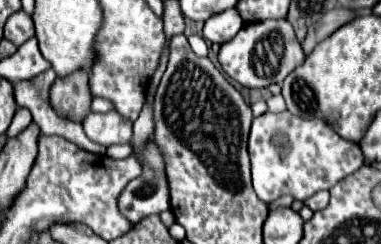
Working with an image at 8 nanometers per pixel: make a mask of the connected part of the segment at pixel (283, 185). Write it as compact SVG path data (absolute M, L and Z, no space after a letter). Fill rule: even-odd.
M266 112L252 122L248 152L252 162L252 186L266 204L290 194L304 202L318 190L330 190L342 178L350 176L364 164L364 154L356 142L340 138L332 126L320 118L304 120L290 112Z

